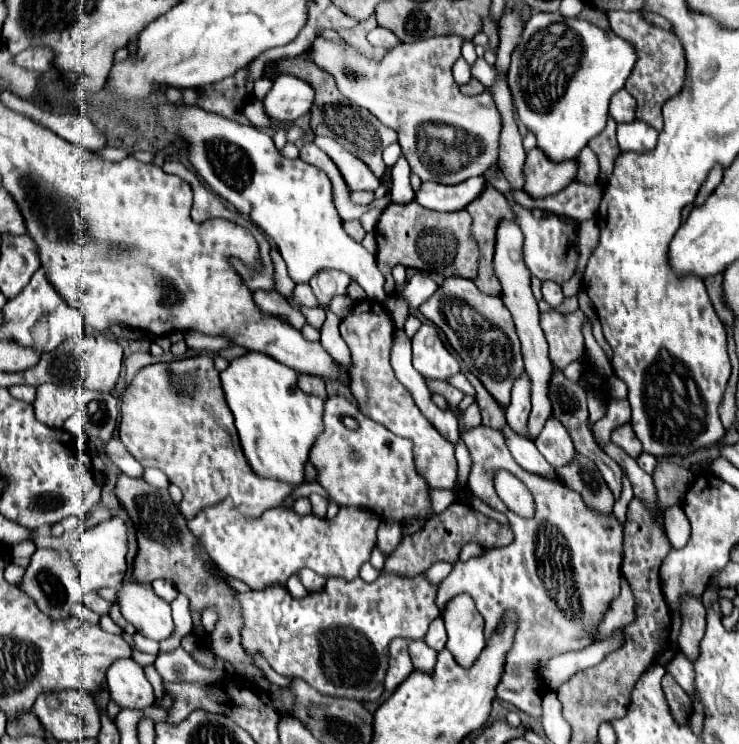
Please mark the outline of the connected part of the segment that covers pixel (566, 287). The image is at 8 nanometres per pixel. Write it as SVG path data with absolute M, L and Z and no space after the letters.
M575 273L568 282L565 282L562 285L564 296L570 297L576 295L579 290L580 282L582 279L583 279L583 275L578 275L577 273Z

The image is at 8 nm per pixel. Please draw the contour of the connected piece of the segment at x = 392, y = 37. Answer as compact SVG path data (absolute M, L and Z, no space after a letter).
M376 26L374 30L368 32L368 42L372 46L382 46L382 48L394 48L398 44L396 34L392 34L392 30L384 30L382 26Z

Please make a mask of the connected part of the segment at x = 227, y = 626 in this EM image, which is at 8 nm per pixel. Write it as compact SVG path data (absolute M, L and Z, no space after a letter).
M118 474L118 484L114 488L114 496L128 512L132 524L136 526L136 540L138 540L138 552L132 564L132 578L140 584L150 584L156 578L170 580L180 594L186 594L190 600L190 610L202 612L208 606L218 608L220 620L216 622L214 632L210 634L210 650L230 662L236 672L244 674L246 678L262 676L256 666L252 666L250 660L246 660L244 650L240 646L240 610L236 610L236 590L228 584L226 578L216 574L216 564L204 554L204 546L188 534L188 524L178 510L178 506L172 502L168 490L158 490L148 486L142 478L130 478L126 474Z

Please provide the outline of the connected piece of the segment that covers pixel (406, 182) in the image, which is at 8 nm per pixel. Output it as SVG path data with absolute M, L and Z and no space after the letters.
M400 154L398 162L392 166L392 198L398 204L408 204L414 196L414 190L410 186L410 166L404 154Z

